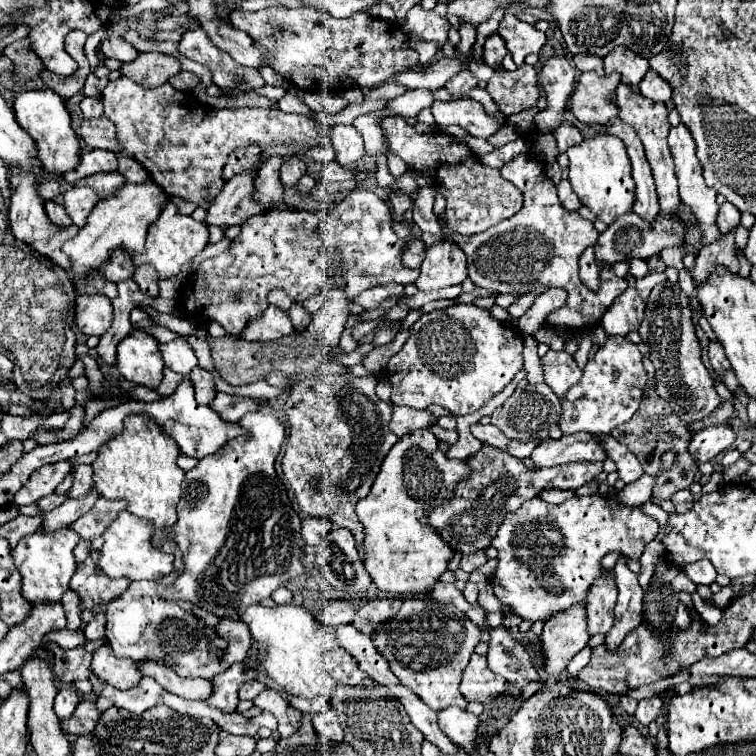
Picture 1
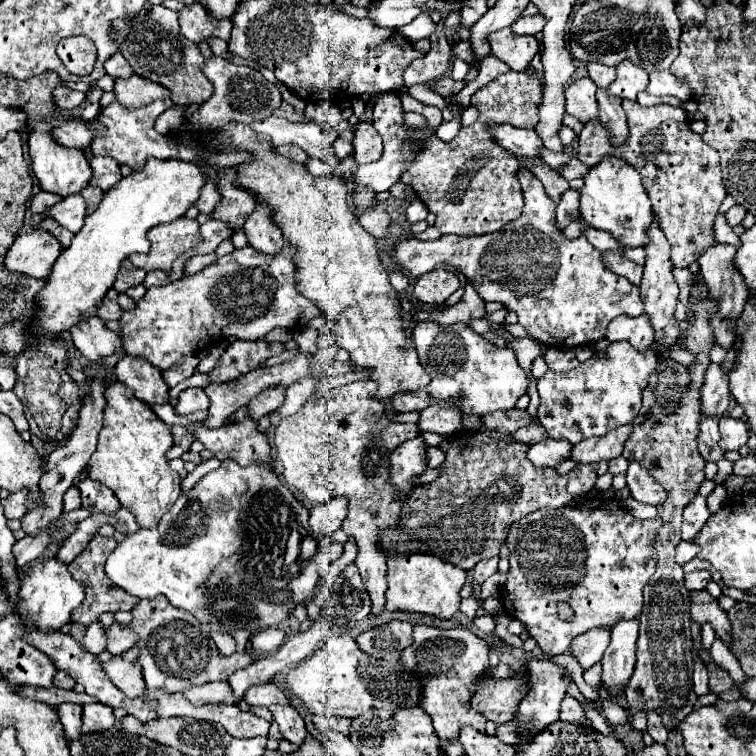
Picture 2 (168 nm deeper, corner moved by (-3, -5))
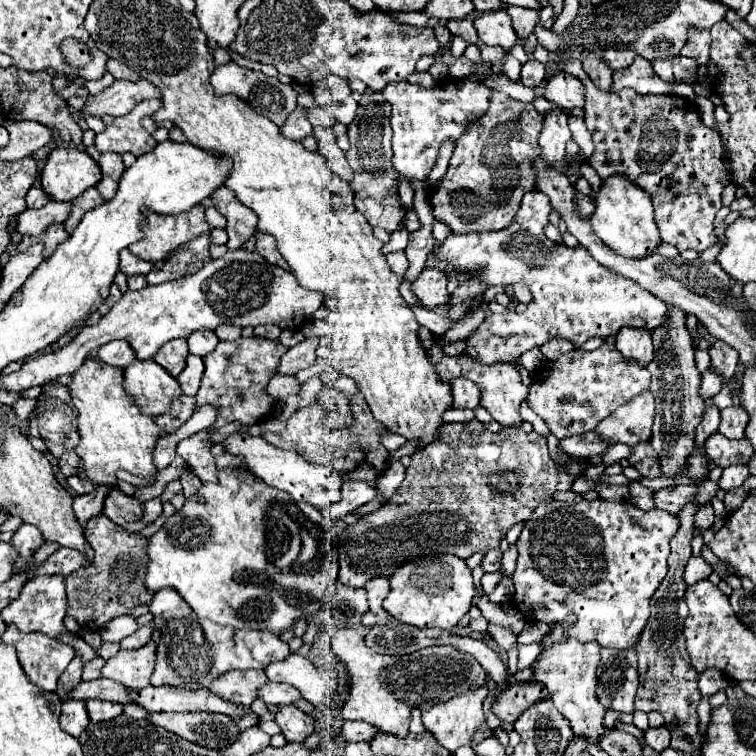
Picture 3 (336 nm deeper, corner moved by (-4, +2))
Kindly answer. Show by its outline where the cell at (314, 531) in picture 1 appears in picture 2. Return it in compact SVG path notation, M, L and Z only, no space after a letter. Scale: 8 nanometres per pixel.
M343 496L327 500L325 504L313 506L311 508L311 518L309 518L311 528L317 534L331 536L335 530L341 528L341 522L347 516L347 506L349 506L349 502Z

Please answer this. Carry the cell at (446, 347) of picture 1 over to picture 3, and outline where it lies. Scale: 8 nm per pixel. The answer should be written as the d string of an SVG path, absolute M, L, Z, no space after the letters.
M434 341L434 345L426 351L430 363L436 367L436 373L438 373L438 379L440 381L446 381L446 383L452 383L454 379L458 377L466 377L466 379L472 379L480 391L482 391L482 397L480 397L480 405L498 421L502 423L504 427L512 427L512 425L520 425L522 419L518 415L518 409L520 409L520 403L528 397L528 387L522 385L520 381L520 373L514 365L510 363L502 363L502 361L496 361L492 365L484 365L480 361L476 361L474 357L468 357L468 355L456 355L456 357L448 357L444 353L444 343L440 341Z

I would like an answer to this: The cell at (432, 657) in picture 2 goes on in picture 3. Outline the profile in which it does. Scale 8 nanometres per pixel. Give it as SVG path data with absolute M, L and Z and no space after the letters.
M480 685L480 687L470 687L462 695L456 695L444 703L434 705L432 709L422 713L424 727L430 729L430 733L434 733L434 737L436 737L436 741L442 747L446 747L450 753L454 753L462 745L470 745L470 747L478 745L480 741L484 741L486 737L492 735L492 731L486 723L486 715L482 711L482 703L484 703L486 695L488 695L488 687Z

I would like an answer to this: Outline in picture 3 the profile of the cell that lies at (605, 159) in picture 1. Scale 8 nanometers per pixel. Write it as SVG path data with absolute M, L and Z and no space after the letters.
M612 175L602 181L600 189L594 197L596 209L592 213L592 229L594 233L618 255L624 257L646 257L654 251L654 247L660 243L658 227L654 223L654 209L652 199L644 189L640 189L628 175Z

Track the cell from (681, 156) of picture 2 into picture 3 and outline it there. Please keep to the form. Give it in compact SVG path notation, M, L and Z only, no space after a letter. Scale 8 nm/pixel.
M590 87L586 93L584 113L586 127L596 143L596 149L590 155L590 165L596 173L602 179L614 173L626 173L638 187L652 195L654 219L662 241L674 245L678 251L706 251L712 247L718 241L714 233L714 217L722 207L720 195L724 187L730 185L730 179L722 163L722 141L714 129L702 123L694 103L676 95L638 95L632 89L612 93Z

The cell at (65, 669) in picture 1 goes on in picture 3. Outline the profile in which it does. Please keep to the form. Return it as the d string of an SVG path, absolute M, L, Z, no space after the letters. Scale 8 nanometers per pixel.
M76 657L70 661L70 665L66 667L66 671L60 675L60 679L58 679L58 689L56 689L56 693L60 695L60 699L64 701L64 699L68 699L66 697L66 693L70 691L70 689L74 689L80 681L82 681L82 661L78 661Z

